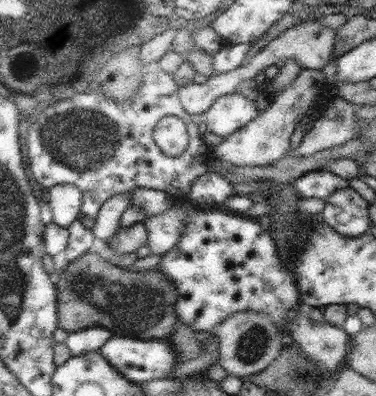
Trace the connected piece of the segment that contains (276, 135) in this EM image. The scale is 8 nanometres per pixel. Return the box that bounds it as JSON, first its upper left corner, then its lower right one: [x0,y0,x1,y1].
[213,68,326,167]

